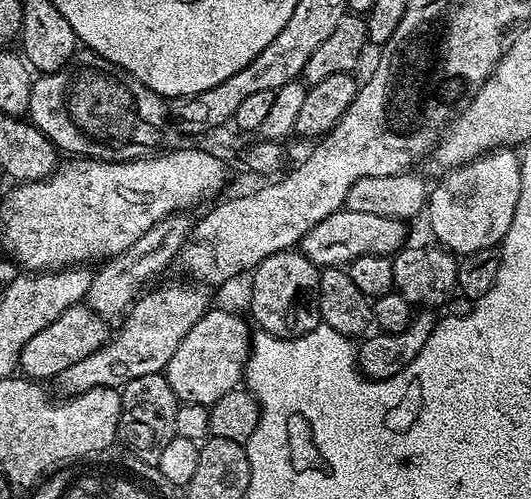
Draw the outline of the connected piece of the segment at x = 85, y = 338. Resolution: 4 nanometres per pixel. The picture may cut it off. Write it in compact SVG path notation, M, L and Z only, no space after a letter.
M78 304L67 308L59 320L47 324L43 332L31 336L27 344L23 344L19 357L19 370L24 377L30 380L56 379L71 364L83 360L83 356L91 356L102 344L108 342L111 337L111 329L102 315L96 314L88 304Z

